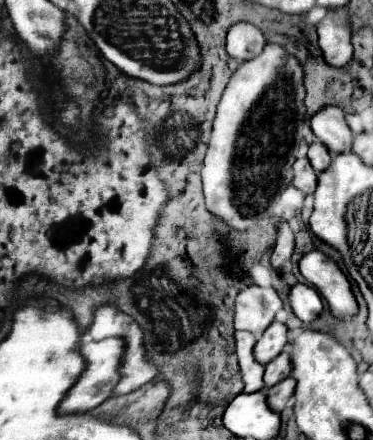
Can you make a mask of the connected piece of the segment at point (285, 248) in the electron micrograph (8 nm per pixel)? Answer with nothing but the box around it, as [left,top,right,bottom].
[271,223,295,271]

